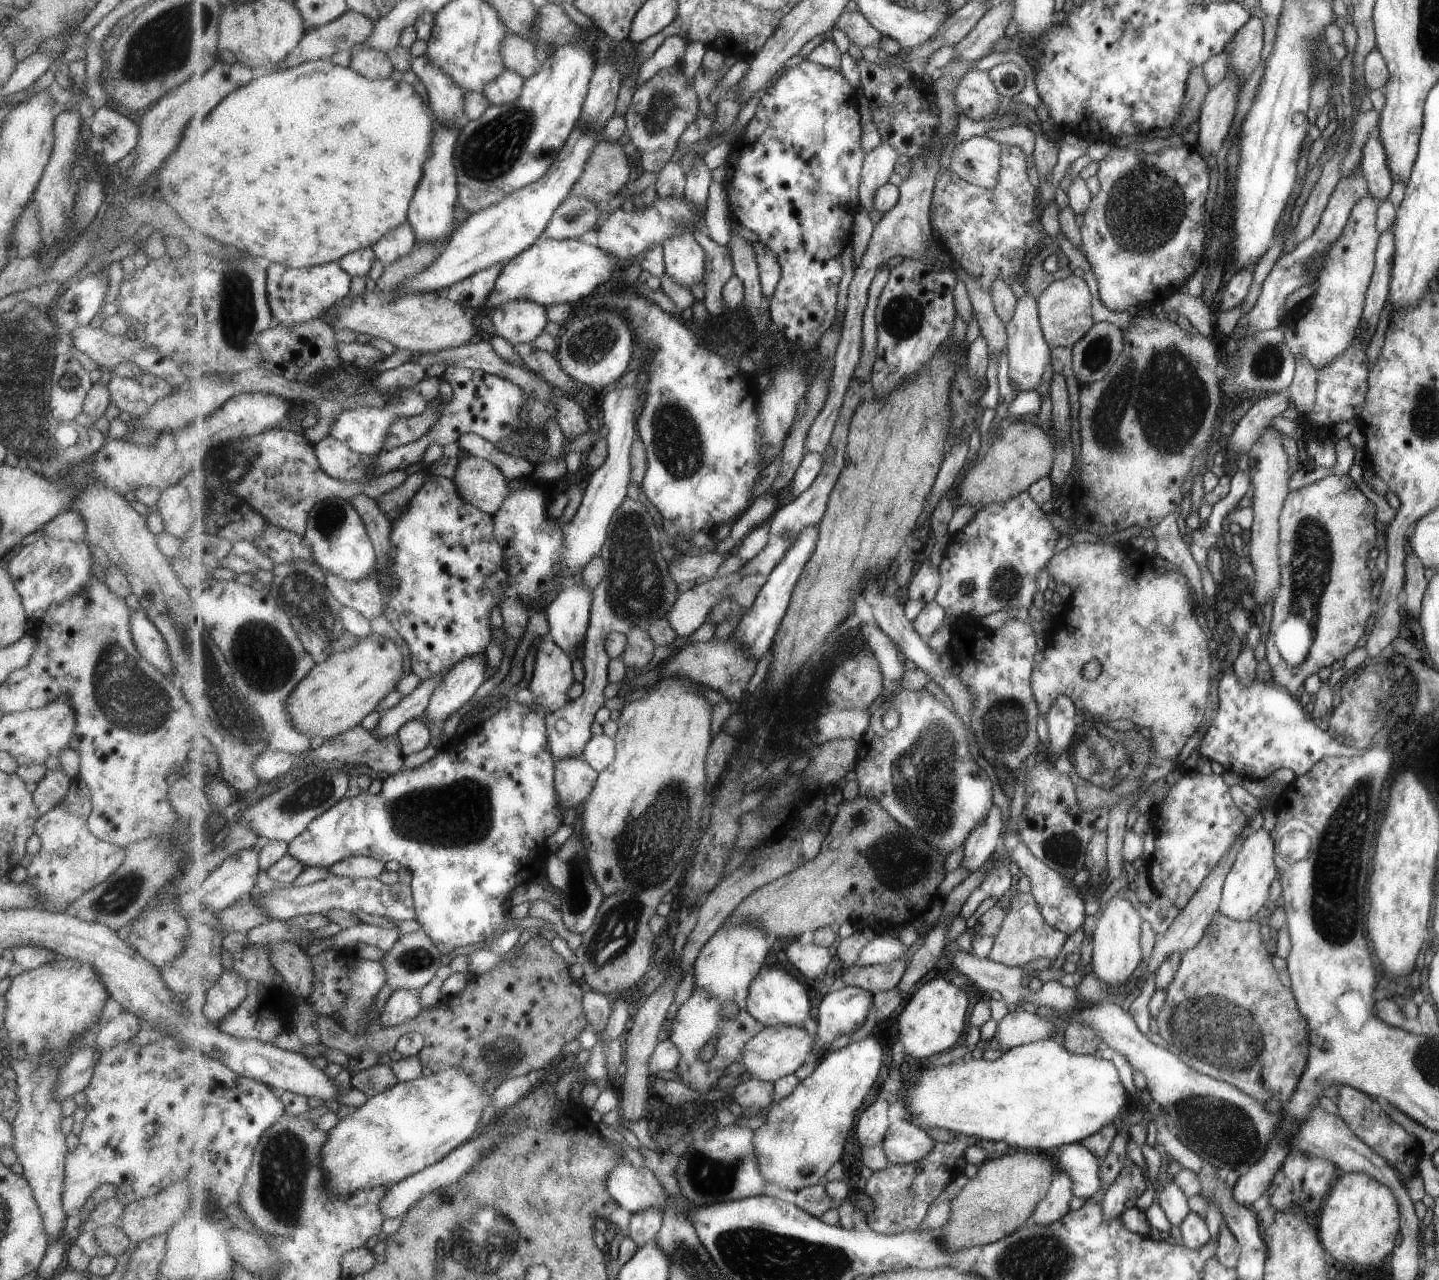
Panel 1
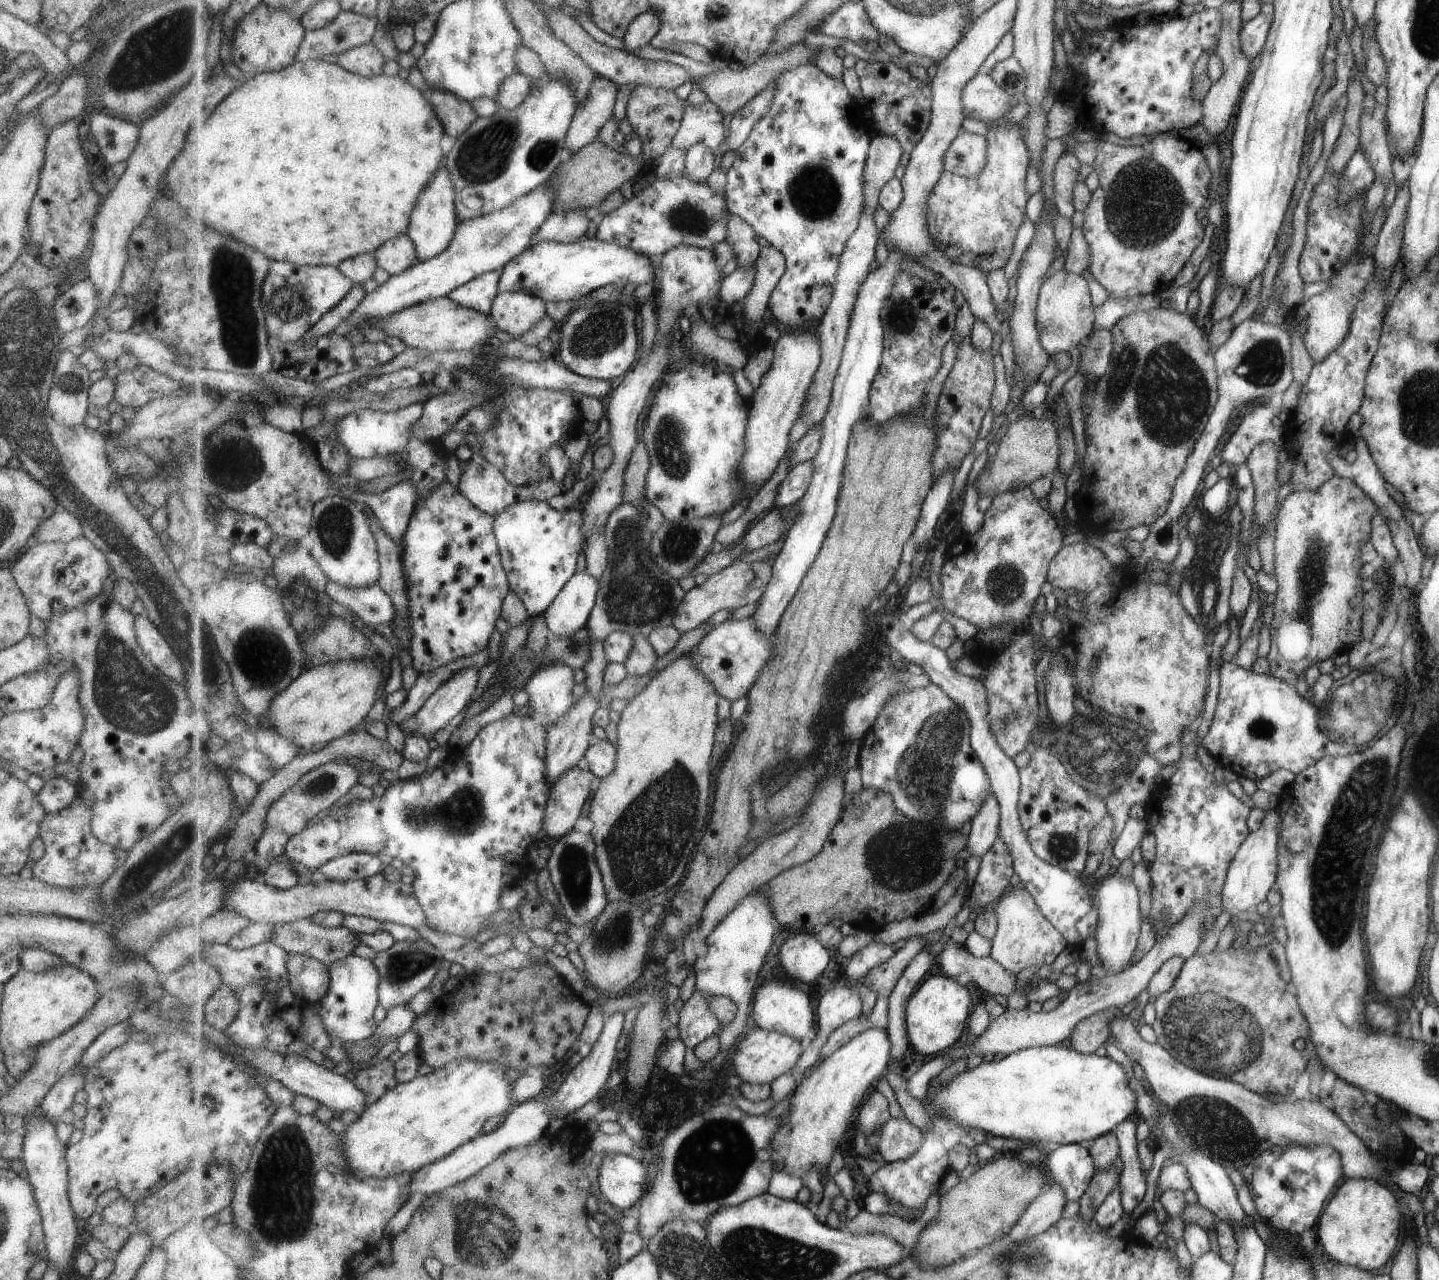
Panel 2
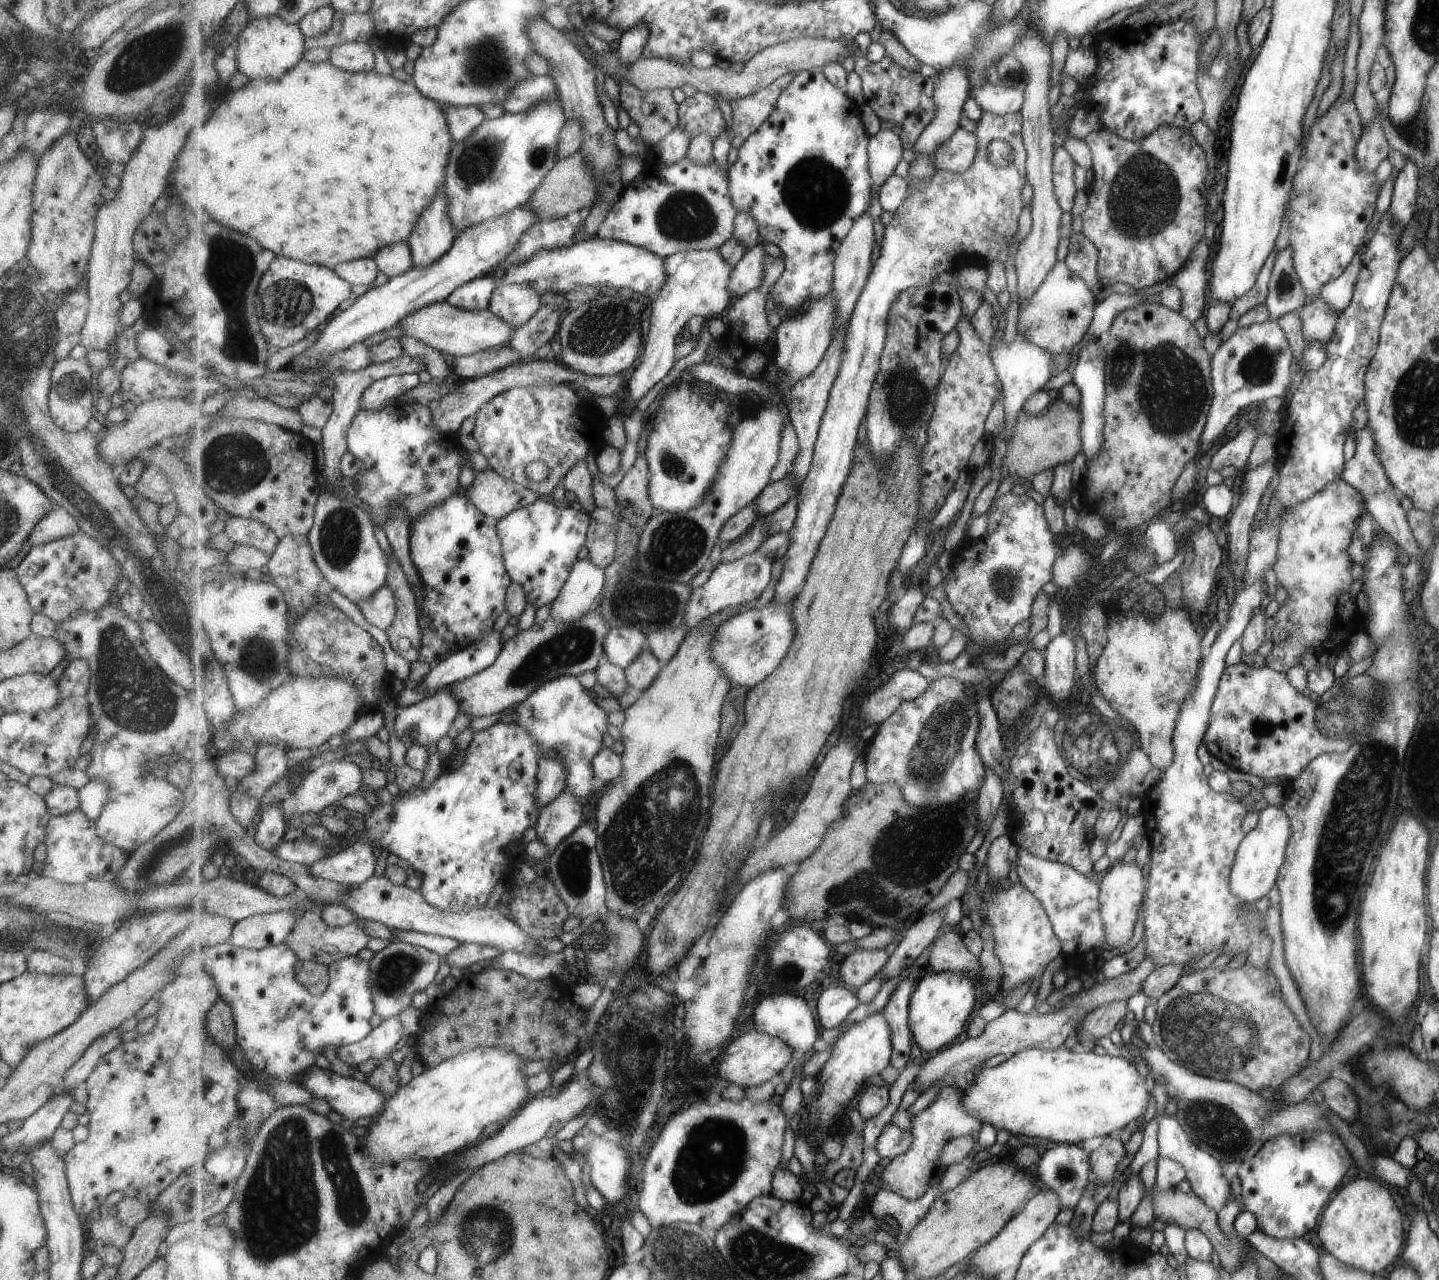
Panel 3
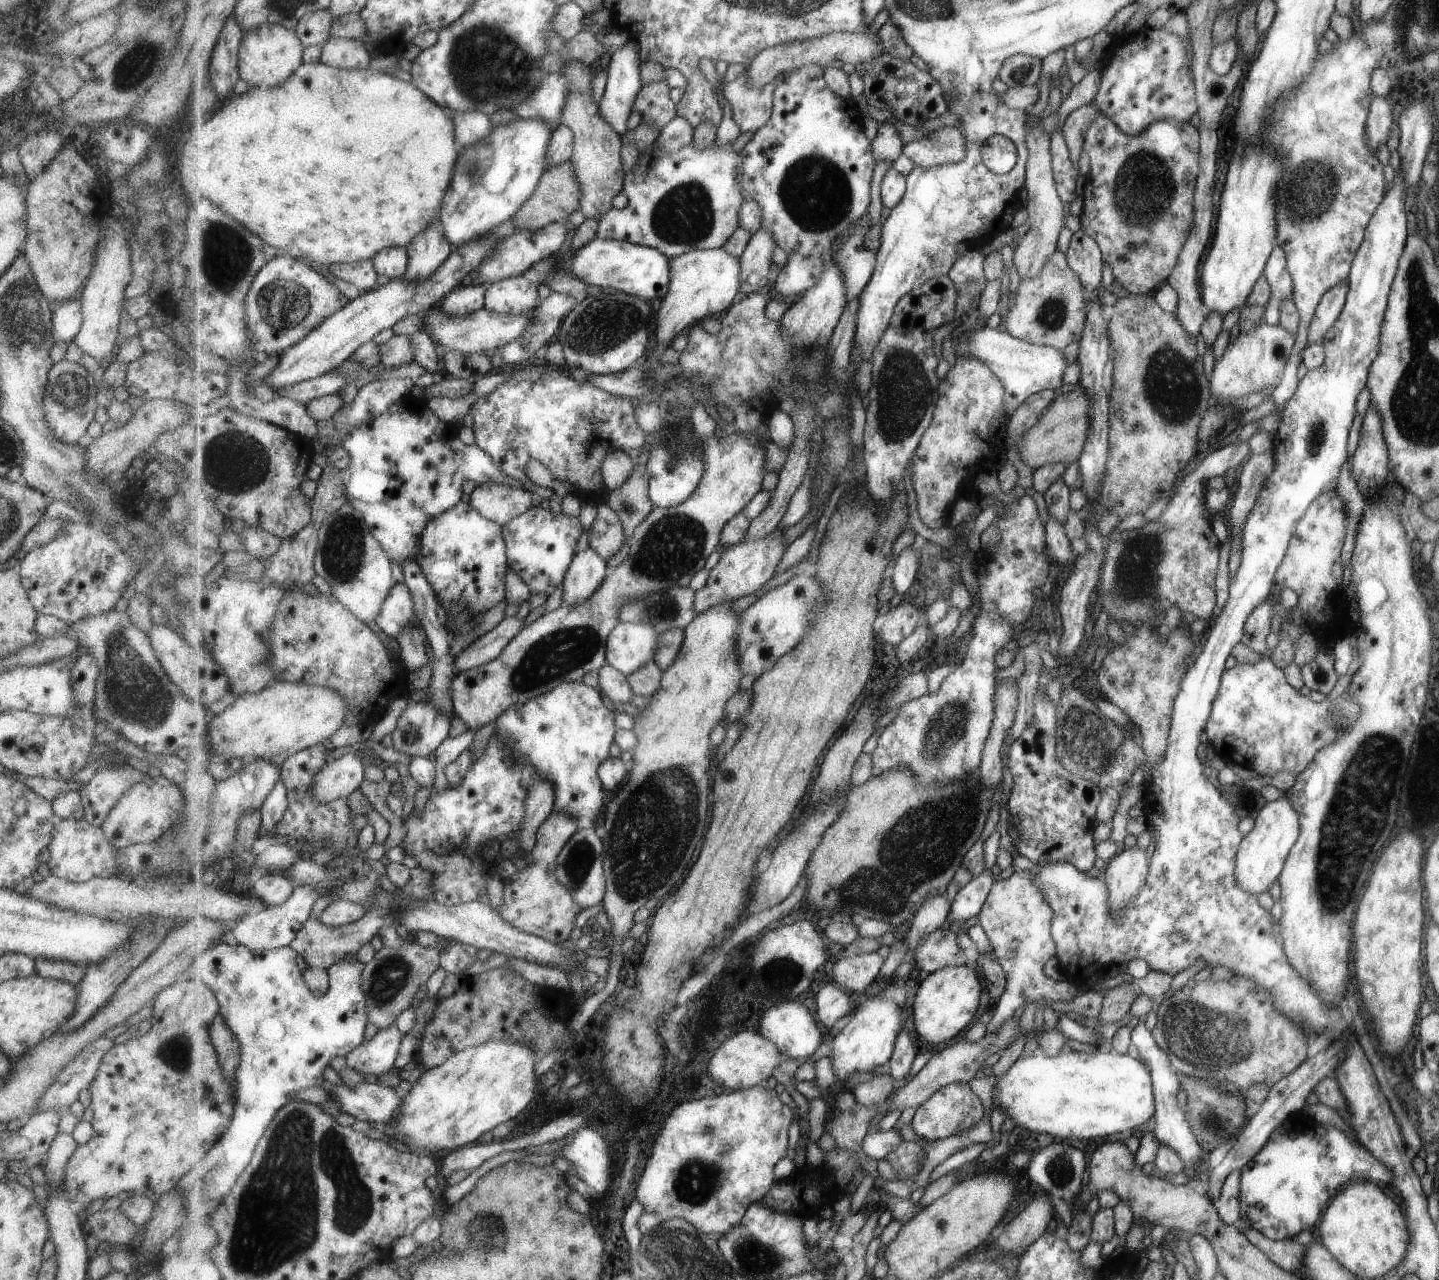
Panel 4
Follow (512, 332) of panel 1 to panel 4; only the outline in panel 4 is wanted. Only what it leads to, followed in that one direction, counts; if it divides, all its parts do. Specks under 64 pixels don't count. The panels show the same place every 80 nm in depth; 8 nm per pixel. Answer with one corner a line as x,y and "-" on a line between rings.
523,275
501,279
490,284
485,307
493,314
522,315
540,305
539,289

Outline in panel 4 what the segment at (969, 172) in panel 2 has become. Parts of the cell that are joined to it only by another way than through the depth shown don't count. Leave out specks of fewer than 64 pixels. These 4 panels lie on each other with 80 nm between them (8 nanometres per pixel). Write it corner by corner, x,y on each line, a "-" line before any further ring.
941,127
919,142
903,144
903,155
921,168
952,165
968,155
968,140
959,127

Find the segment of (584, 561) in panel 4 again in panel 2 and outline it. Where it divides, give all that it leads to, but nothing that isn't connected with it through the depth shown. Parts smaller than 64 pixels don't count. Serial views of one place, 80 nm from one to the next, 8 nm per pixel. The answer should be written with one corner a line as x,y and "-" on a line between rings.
588,571
576,572
543,613
549,635
571,637
587,626
596,605
600,580

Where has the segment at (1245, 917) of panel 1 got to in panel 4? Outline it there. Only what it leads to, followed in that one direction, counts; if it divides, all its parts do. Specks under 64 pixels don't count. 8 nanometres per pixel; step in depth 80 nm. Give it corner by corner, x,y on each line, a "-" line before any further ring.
1283,794
1273,802
1265,803
1253,818
1253,828
1247,831
1236,852
1236,880
1241,890
1259,895
1267,891
1280,874
1281,864
1300,834
1300,815

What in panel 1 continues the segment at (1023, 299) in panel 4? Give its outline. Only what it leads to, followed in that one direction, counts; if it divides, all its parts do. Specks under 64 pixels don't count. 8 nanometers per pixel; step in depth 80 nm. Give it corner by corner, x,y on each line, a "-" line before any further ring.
1069,274
1052,281
1037,299
1036,309
1043,338
1049,348
1071,347
1091,328
1091,298
1082,277

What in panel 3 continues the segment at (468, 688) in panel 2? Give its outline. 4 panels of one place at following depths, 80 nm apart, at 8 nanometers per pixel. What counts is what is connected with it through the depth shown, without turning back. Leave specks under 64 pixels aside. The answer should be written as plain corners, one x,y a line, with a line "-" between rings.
442,689
409,707
404,707
395,719
394,730
397,737
407,748
415,745
428,748
431,744
435,744
441,736
445,736
449,732
449,727
457,718
459,711
461,711
461,703
457,697
449,689

